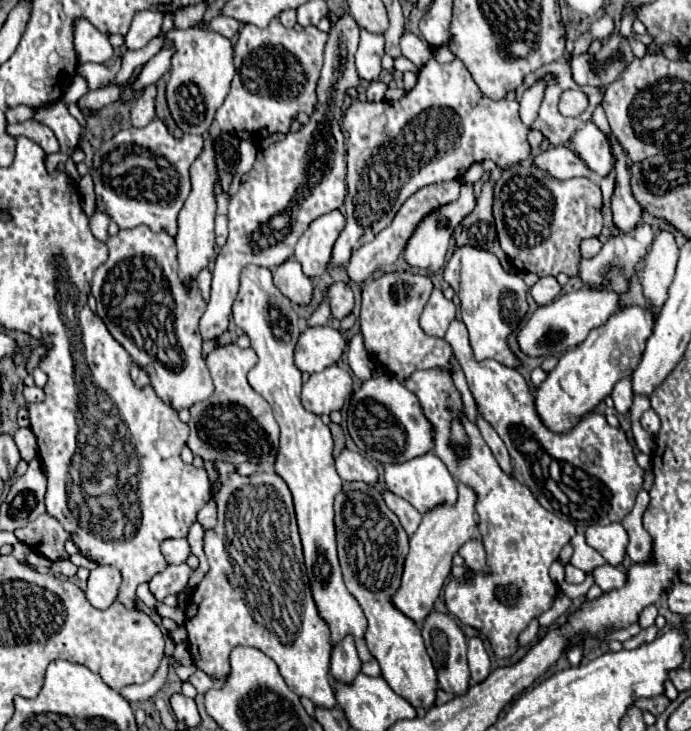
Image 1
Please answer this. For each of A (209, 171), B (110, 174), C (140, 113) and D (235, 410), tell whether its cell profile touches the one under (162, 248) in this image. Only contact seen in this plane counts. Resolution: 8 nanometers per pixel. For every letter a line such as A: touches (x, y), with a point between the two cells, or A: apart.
A: touches (178, 265)
B: touches (150, 229)
C: apart
D: touches (212, 383)

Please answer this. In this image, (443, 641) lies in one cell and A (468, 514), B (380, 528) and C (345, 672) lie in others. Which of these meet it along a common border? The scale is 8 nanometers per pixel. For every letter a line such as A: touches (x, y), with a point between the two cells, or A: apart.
A: touches (425, 617)
B: touches (430, 657)
C: apart

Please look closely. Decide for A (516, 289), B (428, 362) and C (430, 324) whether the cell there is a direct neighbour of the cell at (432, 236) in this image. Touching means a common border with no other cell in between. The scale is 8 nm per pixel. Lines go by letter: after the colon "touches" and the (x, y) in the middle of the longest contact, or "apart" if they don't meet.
A: touches (445, 259)
B: touches (419, 270)
C: apart

